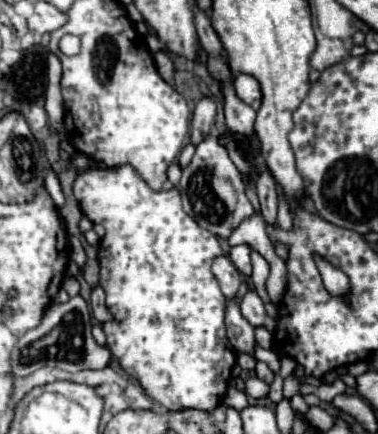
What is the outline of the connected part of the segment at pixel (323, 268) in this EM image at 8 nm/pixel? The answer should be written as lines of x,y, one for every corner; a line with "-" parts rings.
315,255
315,265
323,277
323,285
325,289
331,293
331,295
337,295
337,297
345,297
349,291
351,291
351,283
349,283
349,277
337,269
335,265
331,265
327,259

